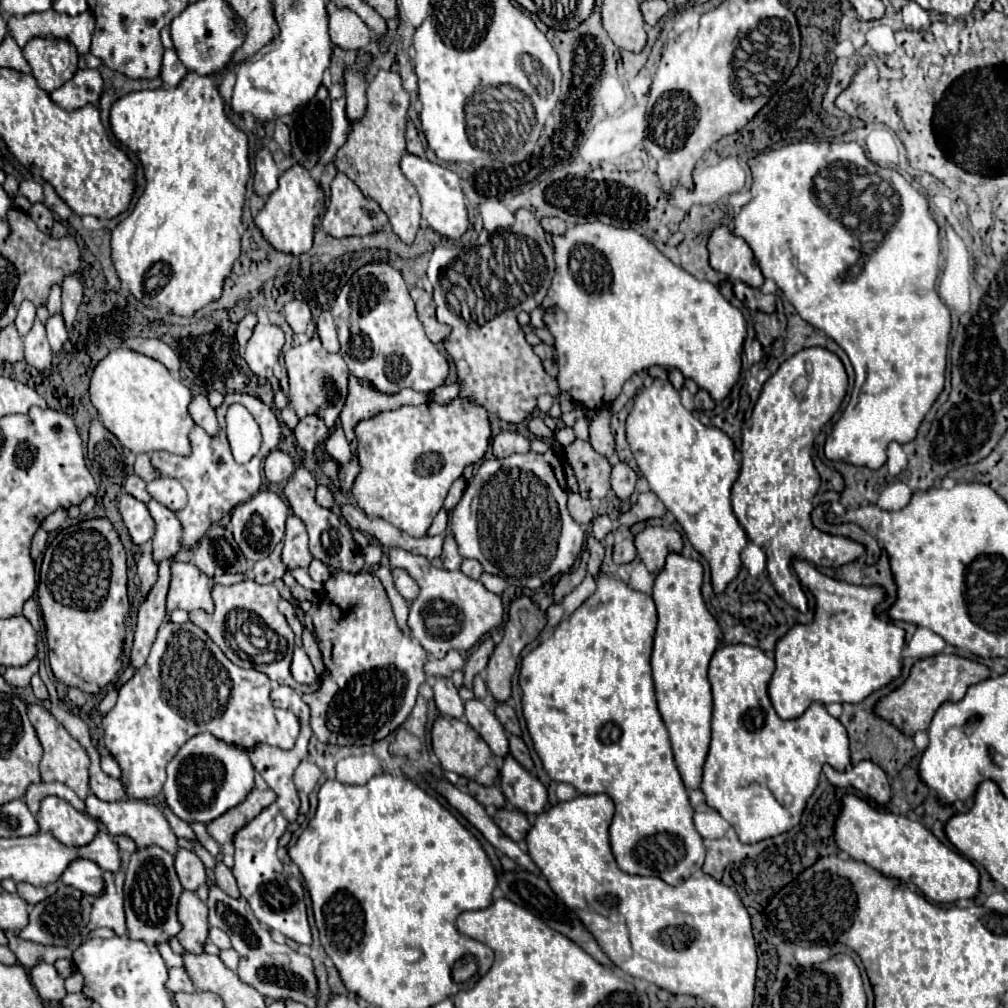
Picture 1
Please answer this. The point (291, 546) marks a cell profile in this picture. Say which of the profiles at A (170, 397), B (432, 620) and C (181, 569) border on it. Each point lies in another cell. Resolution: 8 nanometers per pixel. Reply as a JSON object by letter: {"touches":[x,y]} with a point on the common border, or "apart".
{"A":"apart","B":"apart","C":"apart"}

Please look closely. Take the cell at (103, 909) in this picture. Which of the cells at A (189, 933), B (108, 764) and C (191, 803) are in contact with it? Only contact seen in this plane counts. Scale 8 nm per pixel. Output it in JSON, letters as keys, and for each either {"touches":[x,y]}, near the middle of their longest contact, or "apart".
{"A":"apart","B":"apart","C":"apart"}

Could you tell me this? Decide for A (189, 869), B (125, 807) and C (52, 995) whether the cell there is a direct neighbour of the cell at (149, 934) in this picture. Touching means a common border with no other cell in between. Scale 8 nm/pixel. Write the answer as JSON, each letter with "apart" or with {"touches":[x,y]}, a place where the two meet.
{"A":{"touches":[177,874]},"B":{"touches":[159,847]},"C":"apart"}

